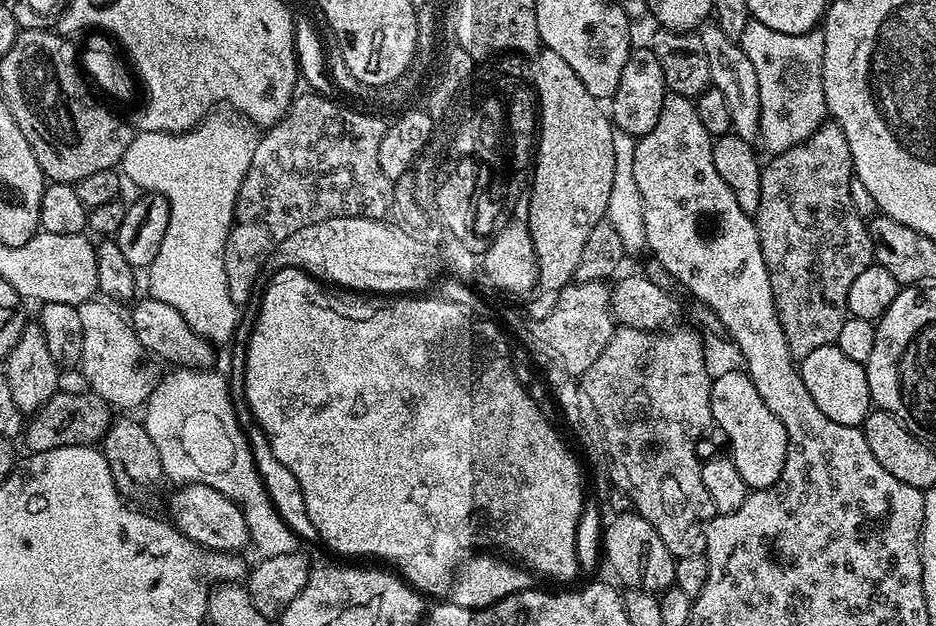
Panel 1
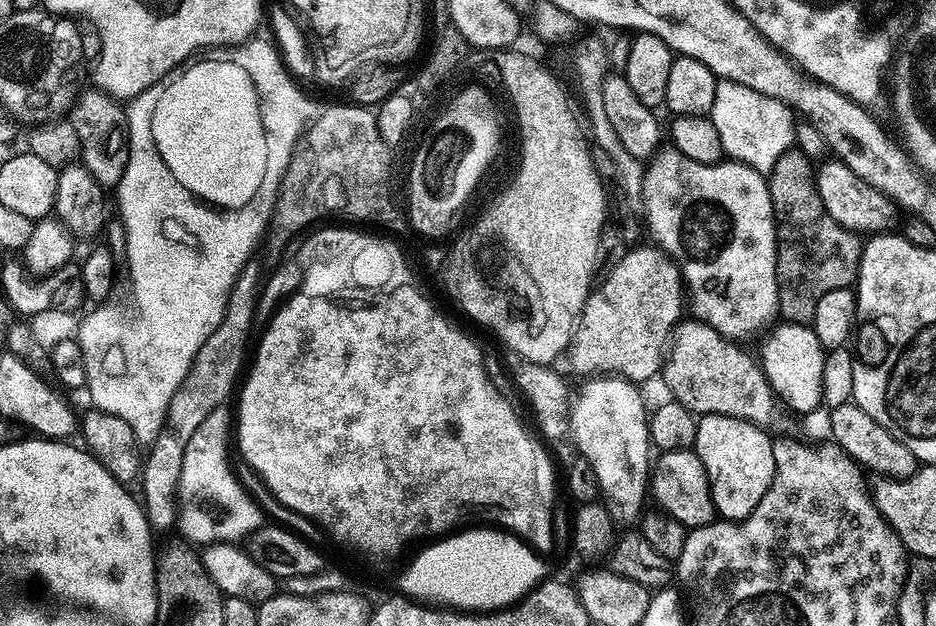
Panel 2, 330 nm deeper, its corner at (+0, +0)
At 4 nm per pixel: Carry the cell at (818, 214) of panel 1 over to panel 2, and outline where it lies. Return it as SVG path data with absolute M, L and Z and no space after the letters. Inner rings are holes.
M784 152L766 179L776 219L776 306L787 323L811 325L814 310L818 310L818 302L824 295L855 285L862 240L828 213L816 189L813 161L803 152Z

